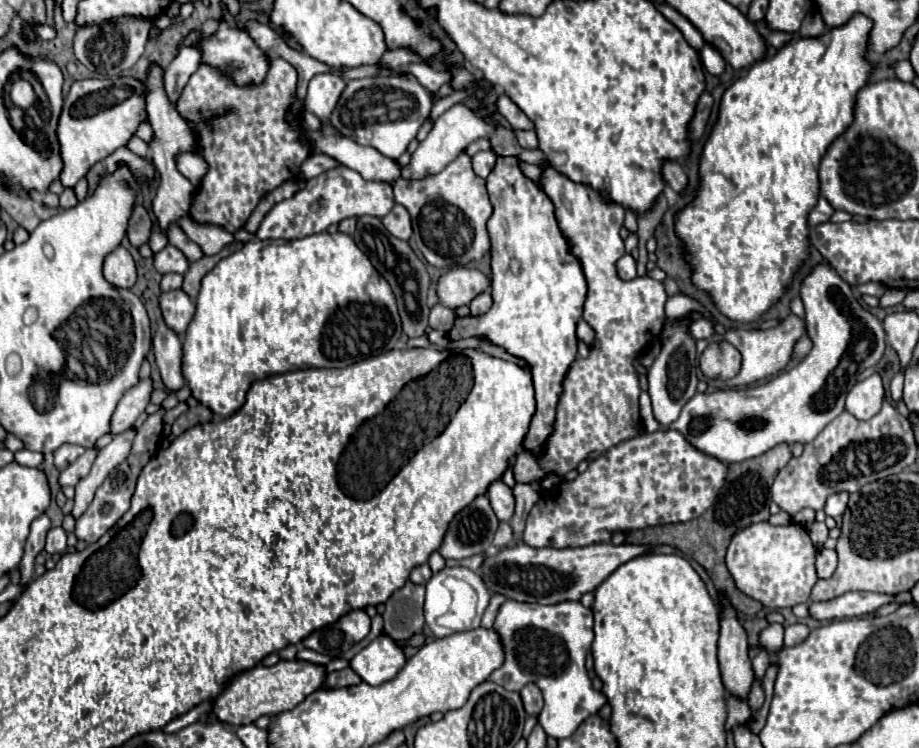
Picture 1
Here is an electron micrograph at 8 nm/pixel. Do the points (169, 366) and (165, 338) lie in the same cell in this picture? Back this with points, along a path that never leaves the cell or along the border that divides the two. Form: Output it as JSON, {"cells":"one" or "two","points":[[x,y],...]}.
{"cells":"one","points":[[171,351]]}

